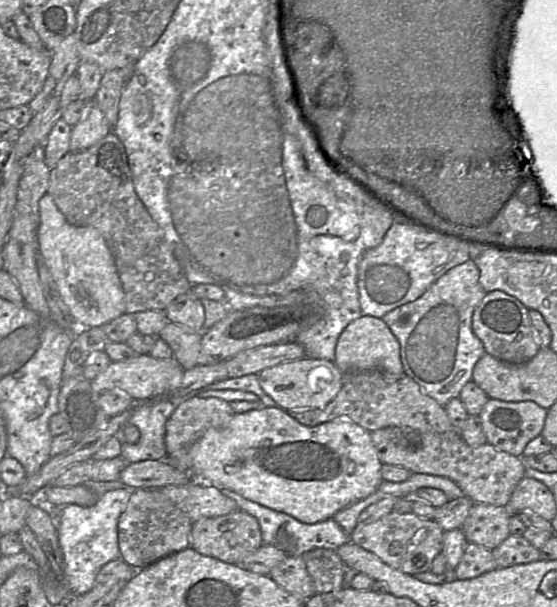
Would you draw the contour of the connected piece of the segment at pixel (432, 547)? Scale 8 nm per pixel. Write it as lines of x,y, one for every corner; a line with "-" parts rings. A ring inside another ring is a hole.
391,511
379,520
357,524
350,542
375,554
384,563
409,575
430,571
433,559
441,552
444,530
434,520
425,520
414,513
399,514

